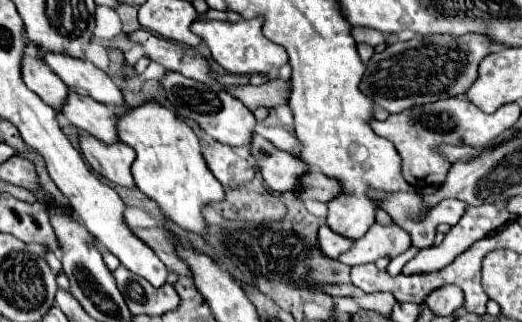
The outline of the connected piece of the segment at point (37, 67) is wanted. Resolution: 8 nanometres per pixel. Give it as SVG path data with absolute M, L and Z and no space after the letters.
M30 51L24 53L22 79L28 85L28 89L38 93L44 103L48 103L52 109L58 111L60 103L68 93L68 87L64 85L64 81L60 81L60 77L56 77L56 73L52 73L52 69L48 69L44 61L36 57L36 53Z

